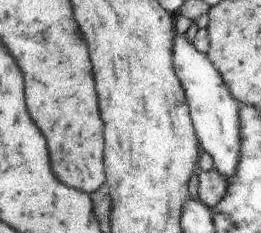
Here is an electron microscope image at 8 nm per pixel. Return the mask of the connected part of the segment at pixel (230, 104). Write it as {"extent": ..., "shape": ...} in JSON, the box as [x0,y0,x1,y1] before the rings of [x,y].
{"extent":[173,34,242,181],"shape":[[[176,34],[173,49],[176,71],[180,71],[180,81],[184,81],[187,103],[192,105],[192,121],[195,134],[204,151],[212,156],[214,169],[227,181],[238,173],[242,159],[242,129],[238,123],[238,103],[223,80],[218,68],[208,59],[207,54],[195,47],[185,34]]]}

